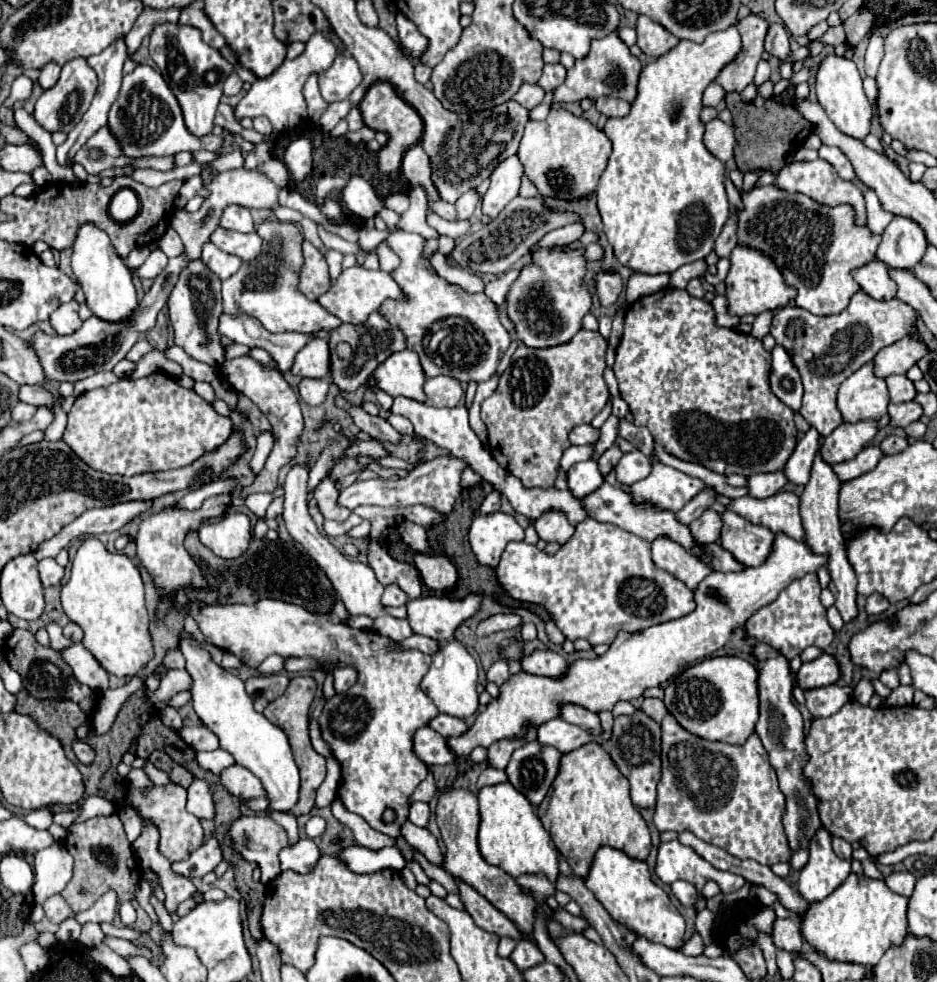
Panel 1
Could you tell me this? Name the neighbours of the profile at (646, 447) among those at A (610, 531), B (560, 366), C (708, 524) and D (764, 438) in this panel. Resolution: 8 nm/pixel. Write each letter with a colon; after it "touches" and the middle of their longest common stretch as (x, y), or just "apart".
A: apart
B: apart
C: apart
D: touches (645, 427)

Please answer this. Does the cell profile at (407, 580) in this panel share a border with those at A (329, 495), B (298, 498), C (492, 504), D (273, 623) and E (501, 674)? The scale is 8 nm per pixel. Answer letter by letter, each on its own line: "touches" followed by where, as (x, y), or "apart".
A: apart
B: touches (374, 572)
C: apart
D: apart
E: apart

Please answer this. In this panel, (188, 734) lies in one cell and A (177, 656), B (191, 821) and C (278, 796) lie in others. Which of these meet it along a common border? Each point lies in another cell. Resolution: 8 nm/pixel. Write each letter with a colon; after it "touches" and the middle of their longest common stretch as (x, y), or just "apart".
A: apart
B: apart
C: touches (211, 731)

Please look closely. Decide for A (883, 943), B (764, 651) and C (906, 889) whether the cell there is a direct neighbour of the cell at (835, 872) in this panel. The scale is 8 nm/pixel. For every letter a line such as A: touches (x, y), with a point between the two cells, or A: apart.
A: touches (833, 891)
B: touches (808, 855)
C: apart

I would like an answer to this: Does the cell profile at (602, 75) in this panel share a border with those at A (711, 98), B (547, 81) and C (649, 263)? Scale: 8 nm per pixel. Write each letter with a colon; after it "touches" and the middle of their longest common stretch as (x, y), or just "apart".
A: apart
B: touches (563, 81)
C: touches (636, 84)

